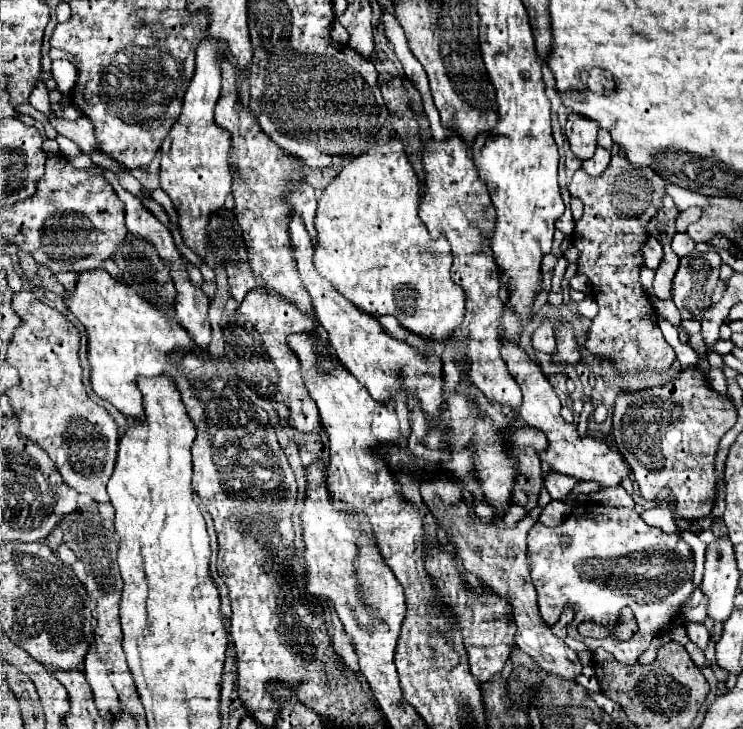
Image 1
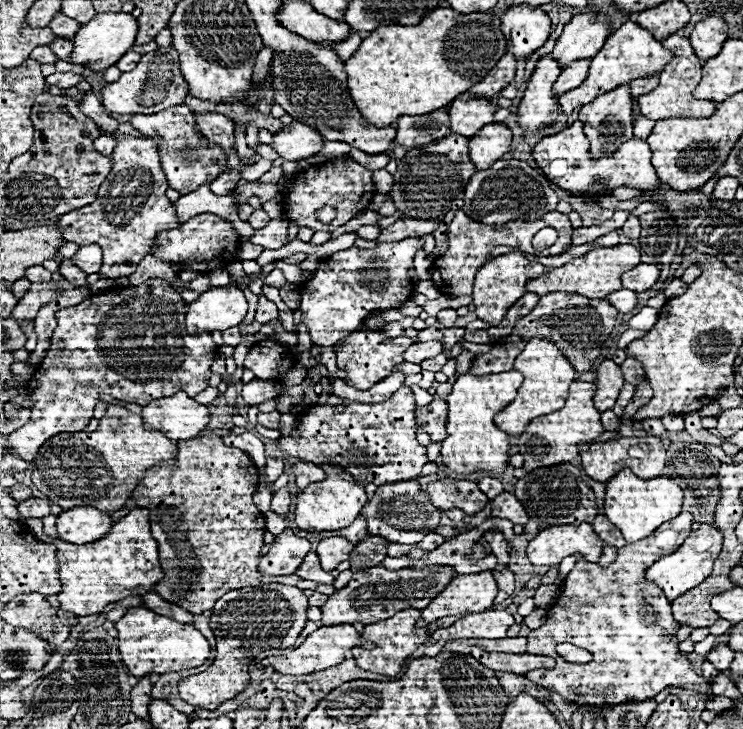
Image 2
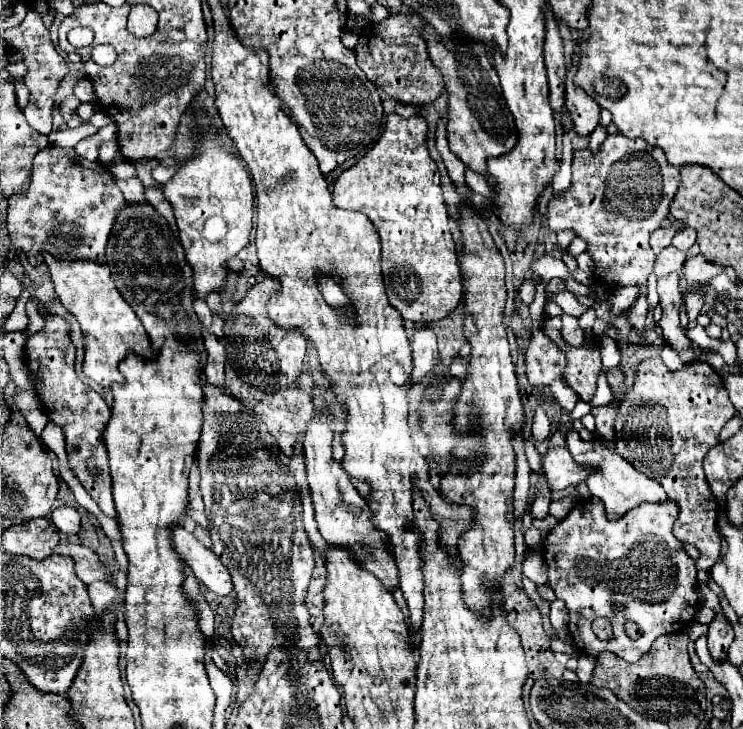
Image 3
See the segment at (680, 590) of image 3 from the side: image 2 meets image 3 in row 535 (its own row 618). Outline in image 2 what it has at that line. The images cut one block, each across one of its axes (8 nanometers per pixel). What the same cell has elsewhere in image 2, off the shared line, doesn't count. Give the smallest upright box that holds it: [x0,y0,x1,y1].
[526,512,704,706]

